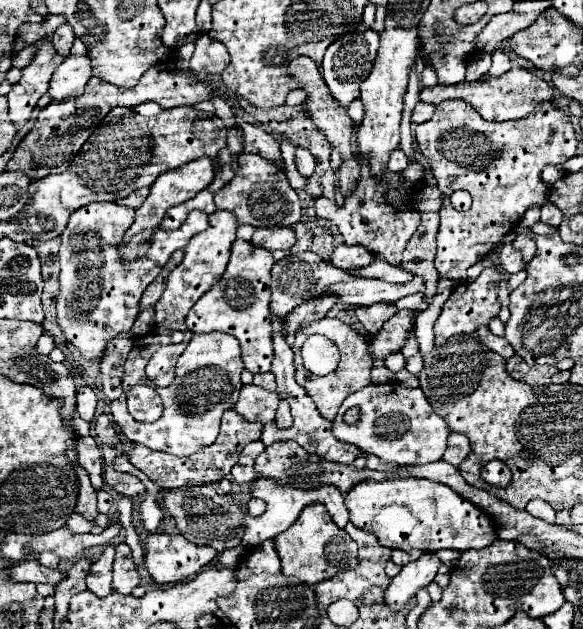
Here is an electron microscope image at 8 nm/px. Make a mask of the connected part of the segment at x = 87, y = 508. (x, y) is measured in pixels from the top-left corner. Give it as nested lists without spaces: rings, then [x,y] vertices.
[[[70,449],[68,453],[68,459],[72,461],[76,473],[78,473],[78,479],[80,479],[80,495],[78,495],[78,505],[76,505],[76,511],[80,511],[80,515],[84,517],[98,517],[98,509],[96,509],[96,489],[92,487],[90,479],[88,479],[88,473],[78,465],[76,461],[76,449]]]

